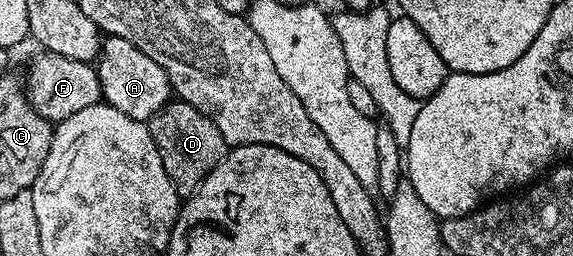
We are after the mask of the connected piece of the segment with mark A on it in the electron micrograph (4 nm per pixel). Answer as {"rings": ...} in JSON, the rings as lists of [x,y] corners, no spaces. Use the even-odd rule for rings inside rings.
{"rings":[[[108,36],[99,50],[97,68],[103,101],[129,115],[129,119],[150,122],[151,117],[157,115],[157,111],[164,109],[168,101],[172,100],[173,90],[165,71],[157,67],[157,63],[153,63],[153,59],[145,55],[145,51],[129,43],[129,39]]]}

